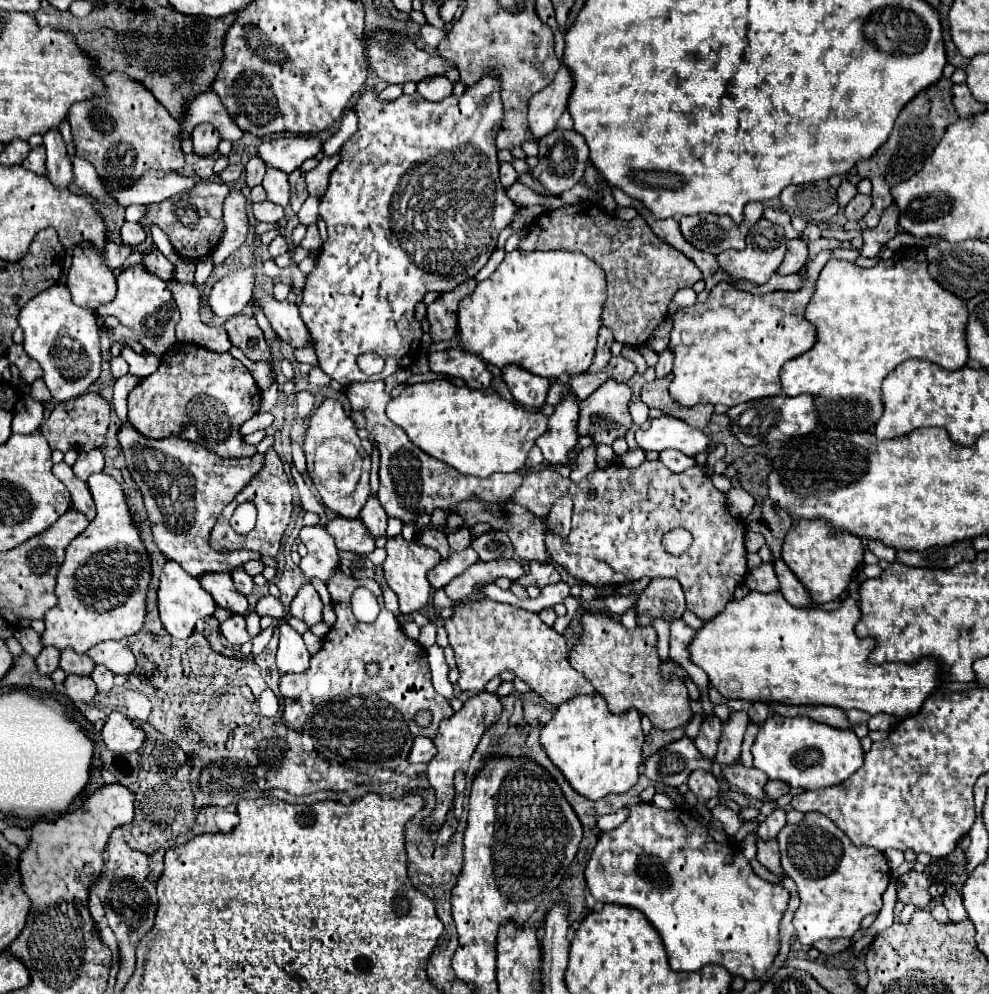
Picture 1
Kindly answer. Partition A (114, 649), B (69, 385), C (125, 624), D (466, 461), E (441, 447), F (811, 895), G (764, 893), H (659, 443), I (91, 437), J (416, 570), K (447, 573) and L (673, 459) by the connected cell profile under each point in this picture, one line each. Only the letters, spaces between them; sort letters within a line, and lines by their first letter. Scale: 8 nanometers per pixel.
A
B
C
D E
F
G
H
I
J
K
L

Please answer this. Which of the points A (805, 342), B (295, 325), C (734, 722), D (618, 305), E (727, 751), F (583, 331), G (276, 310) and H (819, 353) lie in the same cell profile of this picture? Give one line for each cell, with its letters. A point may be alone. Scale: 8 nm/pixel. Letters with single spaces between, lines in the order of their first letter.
A
B G
C E
D
F
H

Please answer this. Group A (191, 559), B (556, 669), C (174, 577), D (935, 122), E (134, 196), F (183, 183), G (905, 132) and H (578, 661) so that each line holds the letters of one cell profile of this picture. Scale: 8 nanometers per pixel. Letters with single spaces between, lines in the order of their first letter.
A
B
C
D G
E F
H

